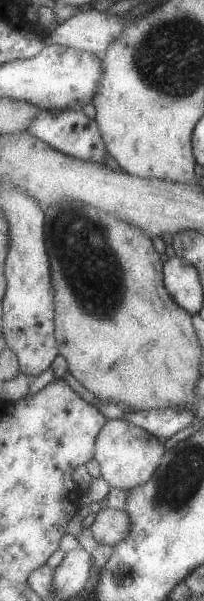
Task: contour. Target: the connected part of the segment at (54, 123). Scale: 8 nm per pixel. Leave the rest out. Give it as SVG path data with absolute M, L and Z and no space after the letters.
M68 108L54 113L52 109L42 109L29 130L32 135L43 139L46 143L50 143L56 149L60 149L62 153L66 152L72 157L76 157L76 159L82 159L82 161L106 163L108 161L108 153L111 153L104 139L99 121L97 118L88 117L84 111Z

